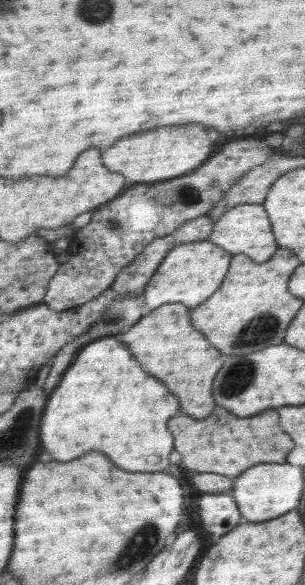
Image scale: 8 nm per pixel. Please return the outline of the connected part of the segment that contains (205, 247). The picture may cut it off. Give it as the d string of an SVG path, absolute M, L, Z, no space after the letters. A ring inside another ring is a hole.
M205 240L176 246L157 266L140 296L140 310L143 315L168 303L182 303L193 309L218 291L226 277L233 255L212 242Z

